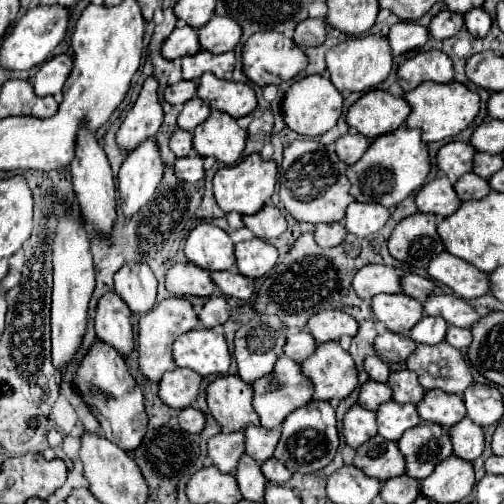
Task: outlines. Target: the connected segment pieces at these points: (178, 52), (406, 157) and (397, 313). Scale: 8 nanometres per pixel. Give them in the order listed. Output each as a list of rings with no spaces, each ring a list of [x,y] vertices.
[[[190,26],[176,28],[168,40],[162,44],[162,56],[168,60],[176,60],[180,56],[190,56],[200,52],[200,42],[198,42],[198,32]]]
[[[398,128],[390,134],[384,134],[376,138],[366,150],[366,154],[348,168],[346,176],[352,184],[350,194],[358,202],[374,202],[382,206],[396,208],[408,194],[418,190],[430,172],[430,154],[428,144],[422,142],[422,130],[410,130],[410,128]]]
[[[378,294],[372,298],[372,310],[390,332],[404,336],[424,316],[424,306],[406,294]]]

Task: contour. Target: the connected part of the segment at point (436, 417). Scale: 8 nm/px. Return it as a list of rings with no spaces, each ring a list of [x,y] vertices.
[[[428,390],[424,400],[418,404],[418,414],[426,422],[436,422],[444,428],[450,428],[466,416],[466,406],[458,394]]]

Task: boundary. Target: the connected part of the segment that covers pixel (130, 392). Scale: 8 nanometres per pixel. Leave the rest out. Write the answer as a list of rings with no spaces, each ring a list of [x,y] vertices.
[[[96,342],[78,368],[76,388],[84,396],[84,402],[90,406],[92,414],[98,418],[104,436],[110,442],[114,442],[126,452],[132,452],[140,446],[148,426],[148,418],[144,412],[144,398],[142,390],[130,376],[124,358],[118,356],[116,350],[110,350],[106,344]]]

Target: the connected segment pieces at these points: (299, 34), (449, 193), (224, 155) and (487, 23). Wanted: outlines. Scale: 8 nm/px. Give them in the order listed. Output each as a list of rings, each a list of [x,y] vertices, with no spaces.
[[[308,18],[296,26],[294,32],[294,42],[300,48],[310,48],[310,46],[320,46],[326,40],[326,20],[322,18]]]
[[[436,178],[418,190],[416,206],[420,212],[430,212],[446,218],[458,210],[460,200],[448,178]]]
[[[226,112],[212,114],[192,132],[194,150],[200,156],[214,156],[224,164],[234,164],[240,160],[246,148],[246,130],[236,124],[236,120]]]
[[[482,8],[470,10],[468,14],[464,14],[464,20],[466,20],[468,32],[476,38],[484,38],[492,28],[492,18]]]

